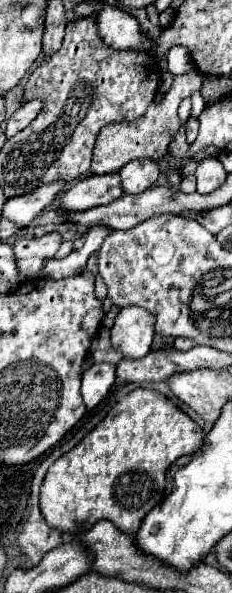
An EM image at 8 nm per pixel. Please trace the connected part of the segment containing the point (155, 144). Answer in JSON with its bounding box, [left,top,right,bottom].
[90,71,202,173]

